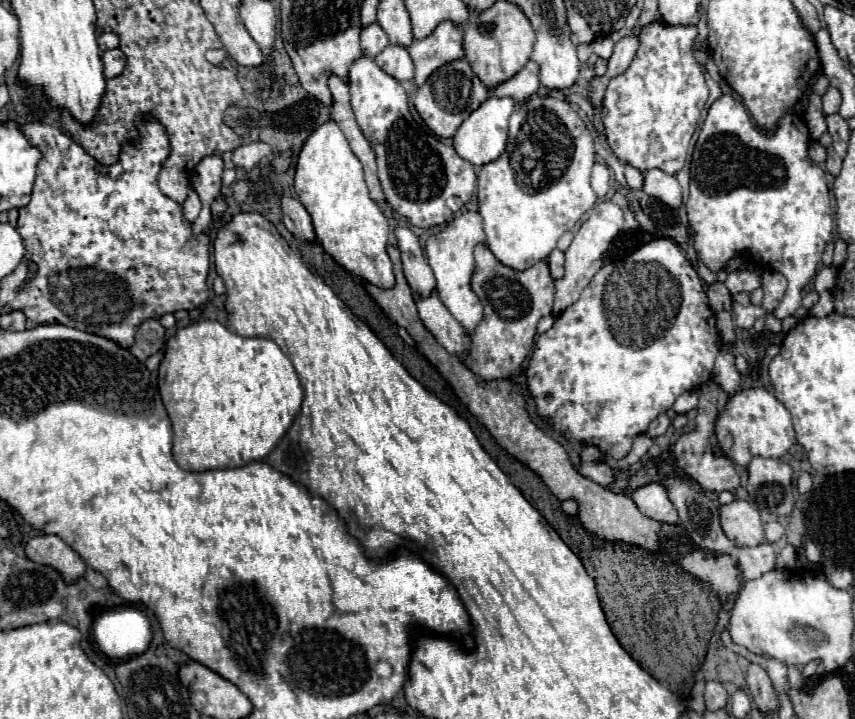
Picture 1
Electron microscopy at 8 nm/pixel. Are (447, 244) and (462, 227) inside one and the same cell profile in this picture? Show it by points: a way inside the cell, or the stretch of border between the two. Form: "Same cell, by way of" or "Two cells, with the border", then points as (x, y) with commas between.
Same cell, by way of (453, 240)

